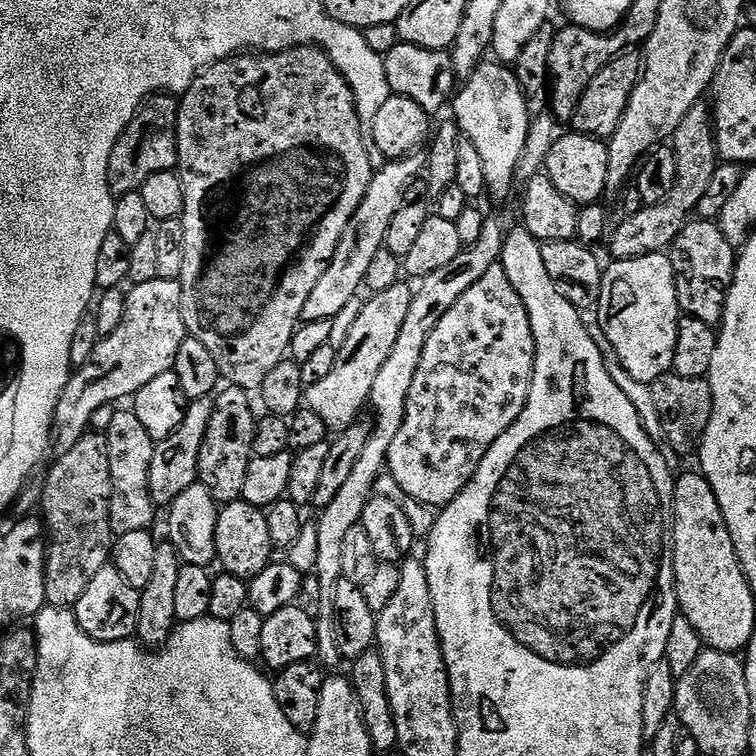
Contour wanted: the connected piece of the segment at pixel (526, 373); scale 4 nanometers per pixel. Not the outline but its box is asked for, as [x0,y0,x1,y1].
[386,264,536,510]

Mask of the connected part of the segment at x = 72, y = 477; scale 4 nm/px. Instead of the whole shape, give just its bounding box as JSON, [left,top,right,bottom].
[39,431,114,609]

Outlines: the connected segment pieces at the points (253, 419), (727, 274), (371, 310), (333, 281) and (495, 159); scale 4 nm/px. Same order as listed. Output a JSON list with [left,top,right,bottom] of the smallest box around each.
[[198,386,257,505],[670,218,738,326],[306,282,413,434],[300,154,426,323],[450,62,530,200]]

